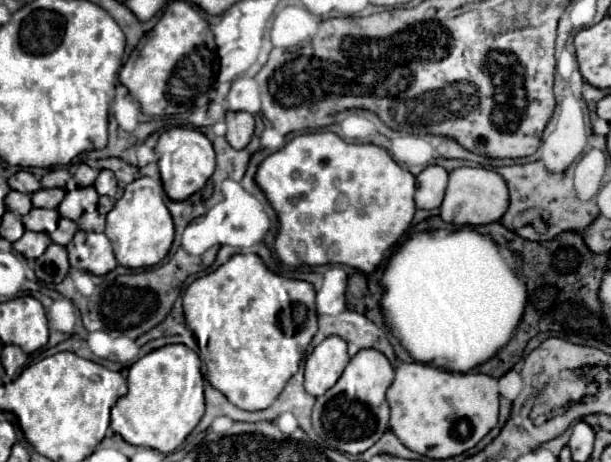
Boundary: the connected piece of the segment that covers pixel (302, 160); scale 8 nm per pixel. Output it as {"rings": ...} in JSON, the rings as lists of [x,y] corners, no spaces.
{"rings":[[[309,133],[309,135],[299,135],[295,137],[291,143],[287,143],[281,151],[269,155],[257,169],[257,175],[255,175],[259,187],[265,191],[267,199],[271,201],[273,209],[277,211],[279,215],[279,233],[275,237],[275,251],[279,255],[279,259],[287,265],[327,265],[327,263],[341,263],[341,265],[349,265],[361,273],[371,273],[383,259],[383,253],[393,245],[397,243],[397,239],[405,233],[405,229],[411,225],[411,219],[415,215],[415,201],[413,201],[413,195],[415,195],[415,177],[401,165],[397,165],[393,161],[393,157],[379,145],[373,145],[373,143],[345,143],[343,139],[339,139],[335,133]]]}

